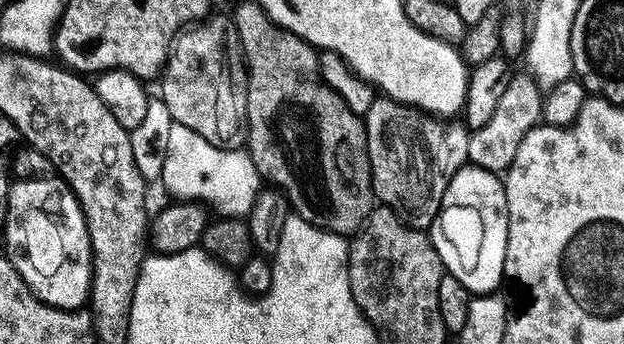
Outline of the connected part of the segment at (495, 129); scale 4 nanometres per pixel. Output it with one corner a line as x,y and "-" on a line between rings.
516,72
512,76
511,82
498,100
493,115
490,116
489,123
469,136
468,162
490,173
506,174
507,168
517,156
517,147
521,147
521,139
525,139
525,135
540,124
543,116
544,94
531,73
522,72

